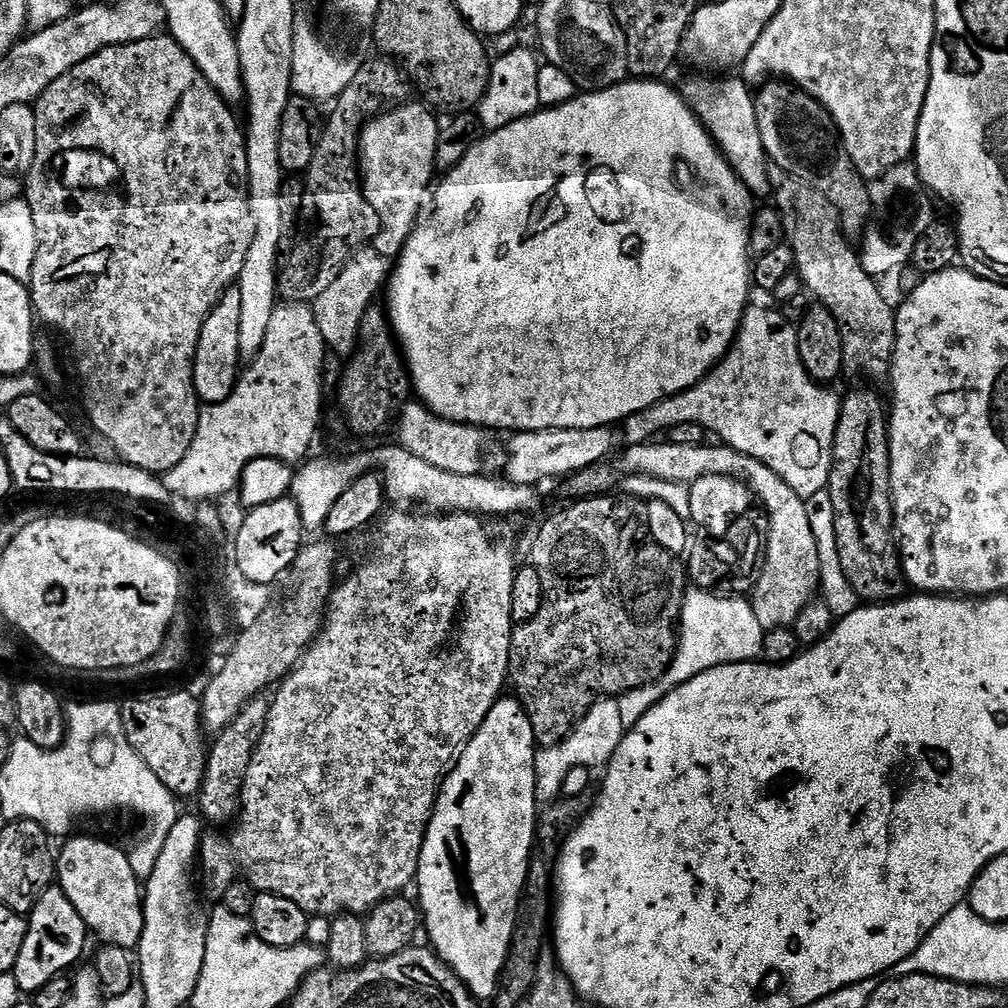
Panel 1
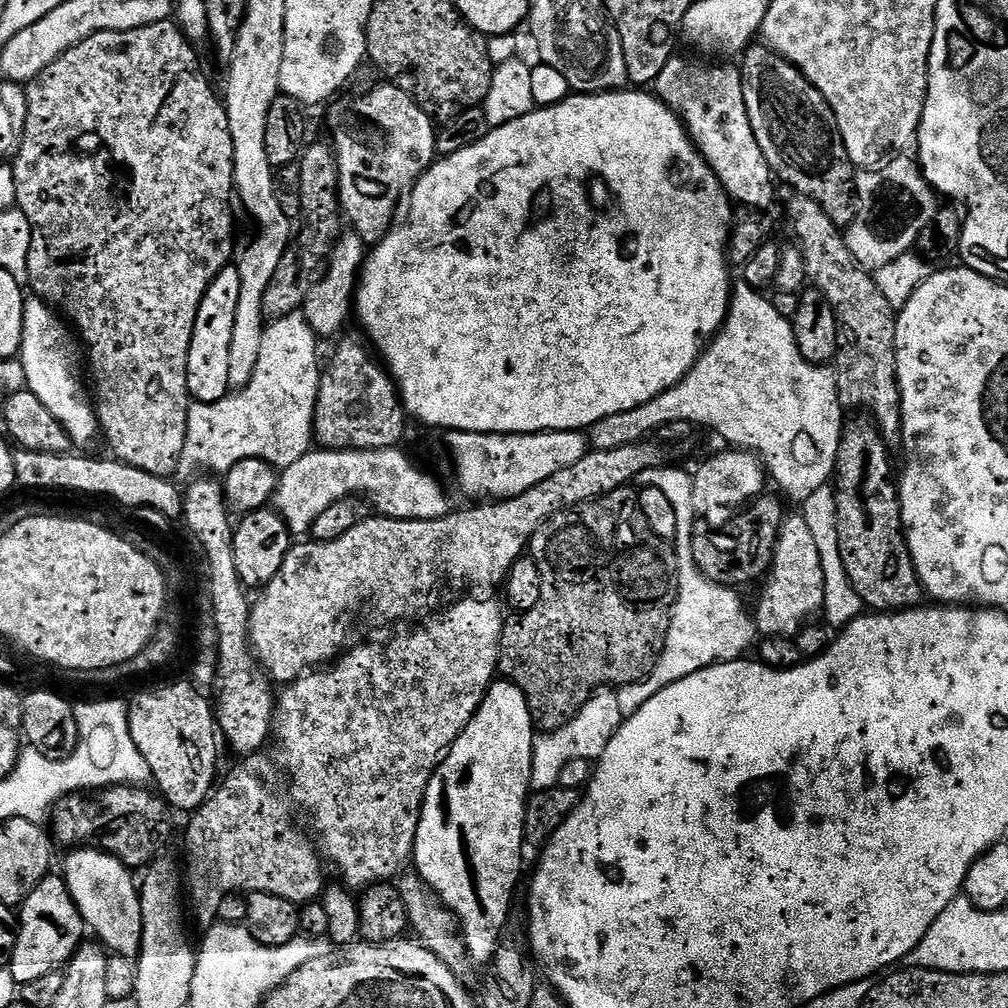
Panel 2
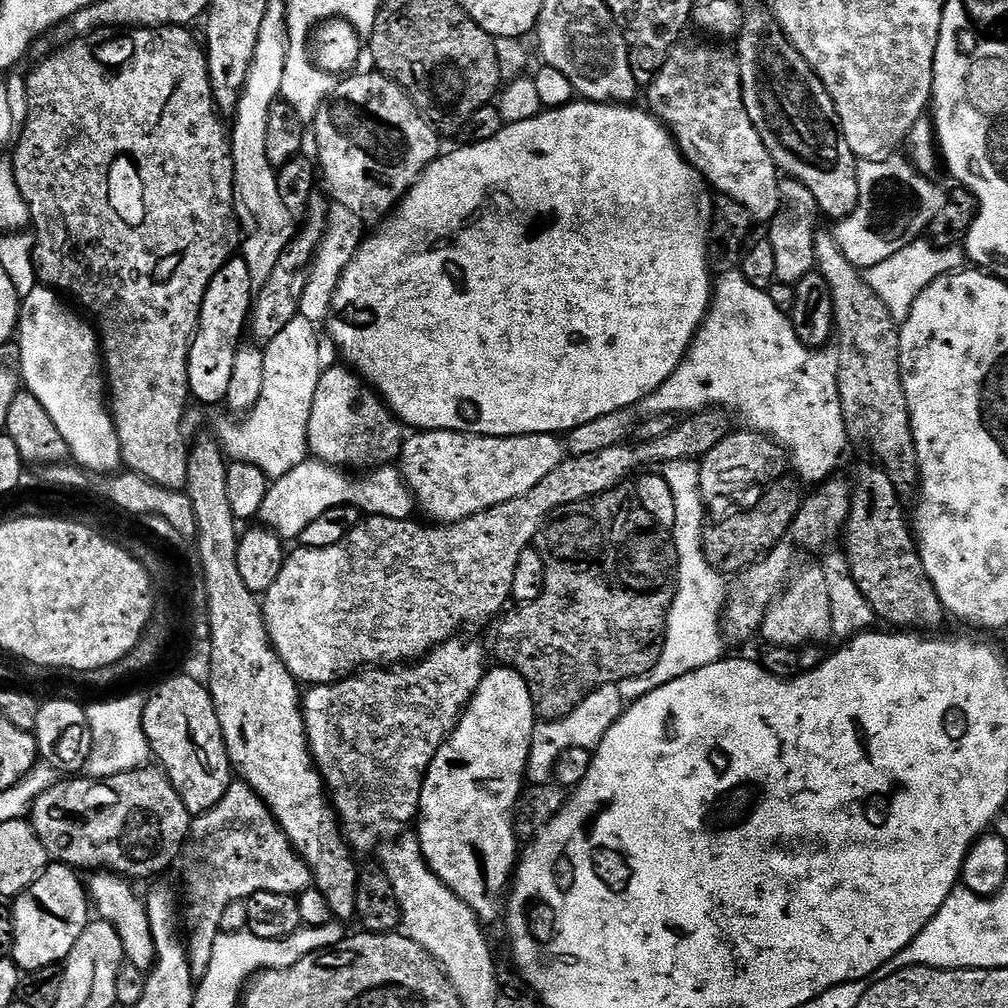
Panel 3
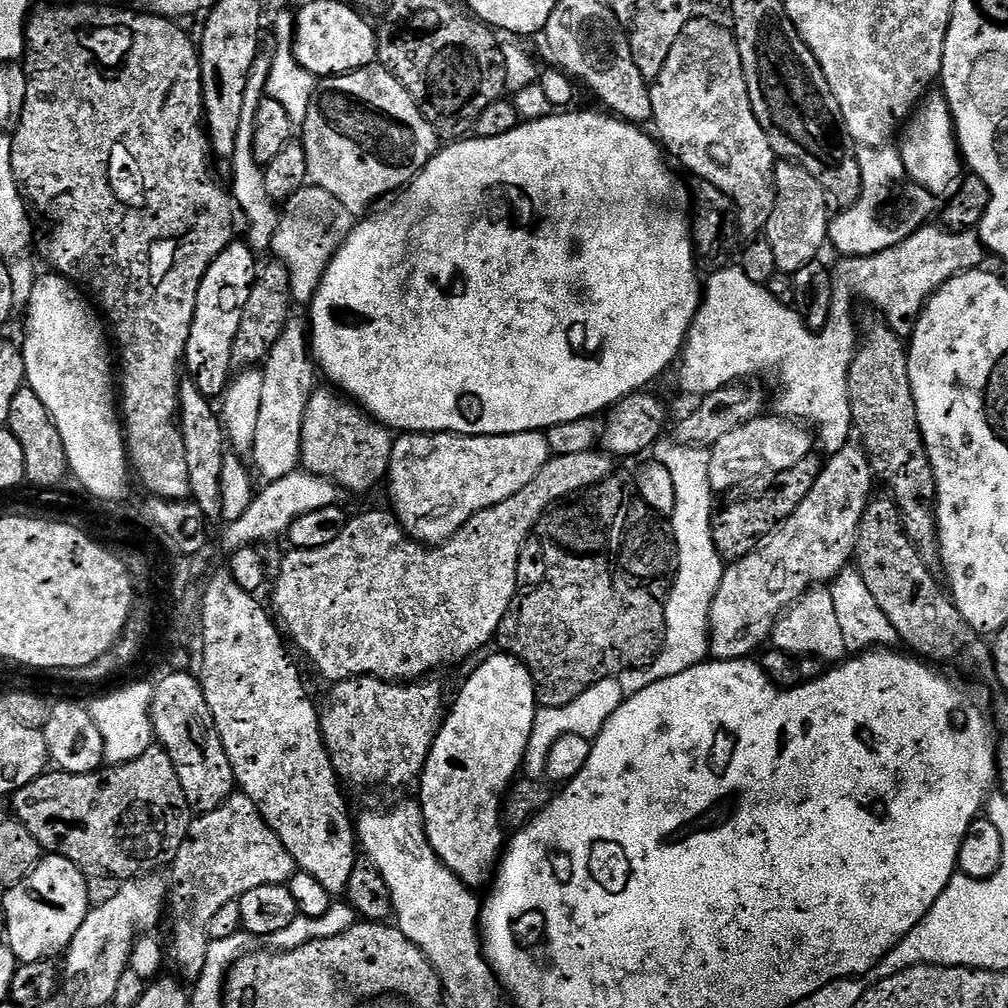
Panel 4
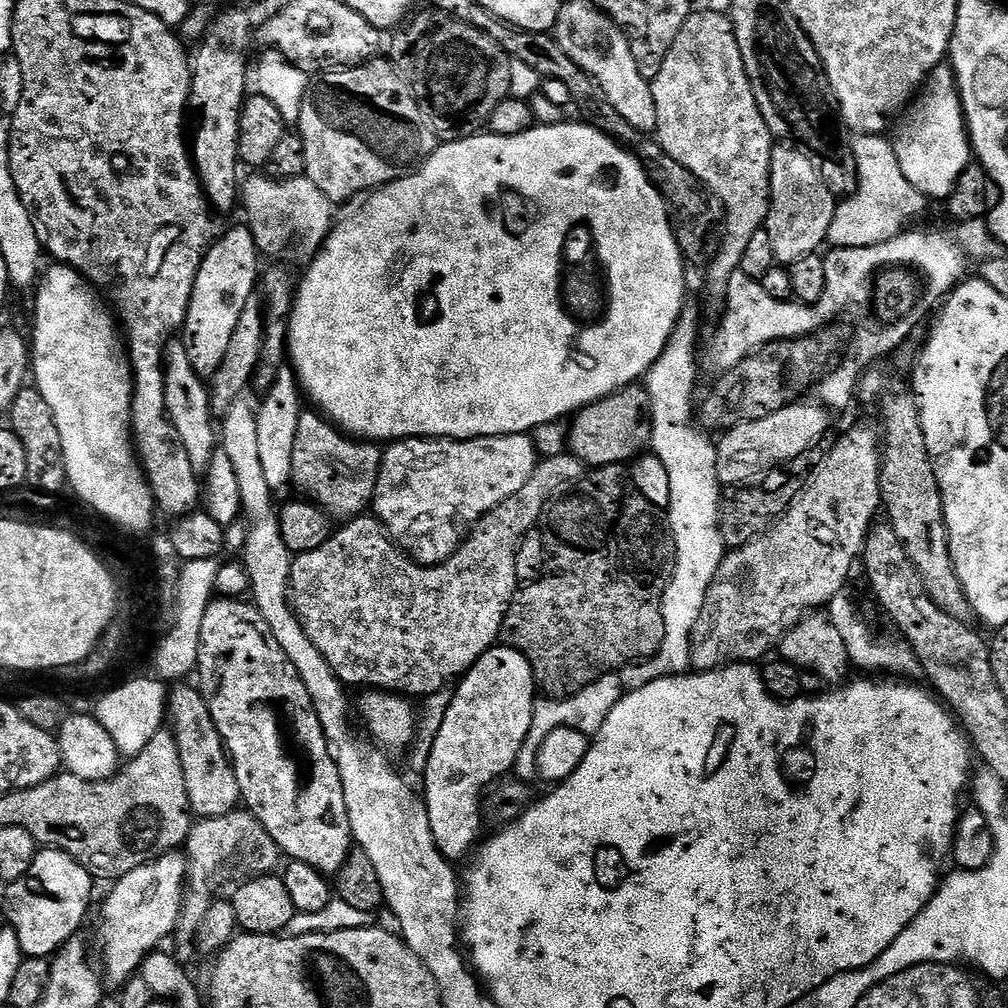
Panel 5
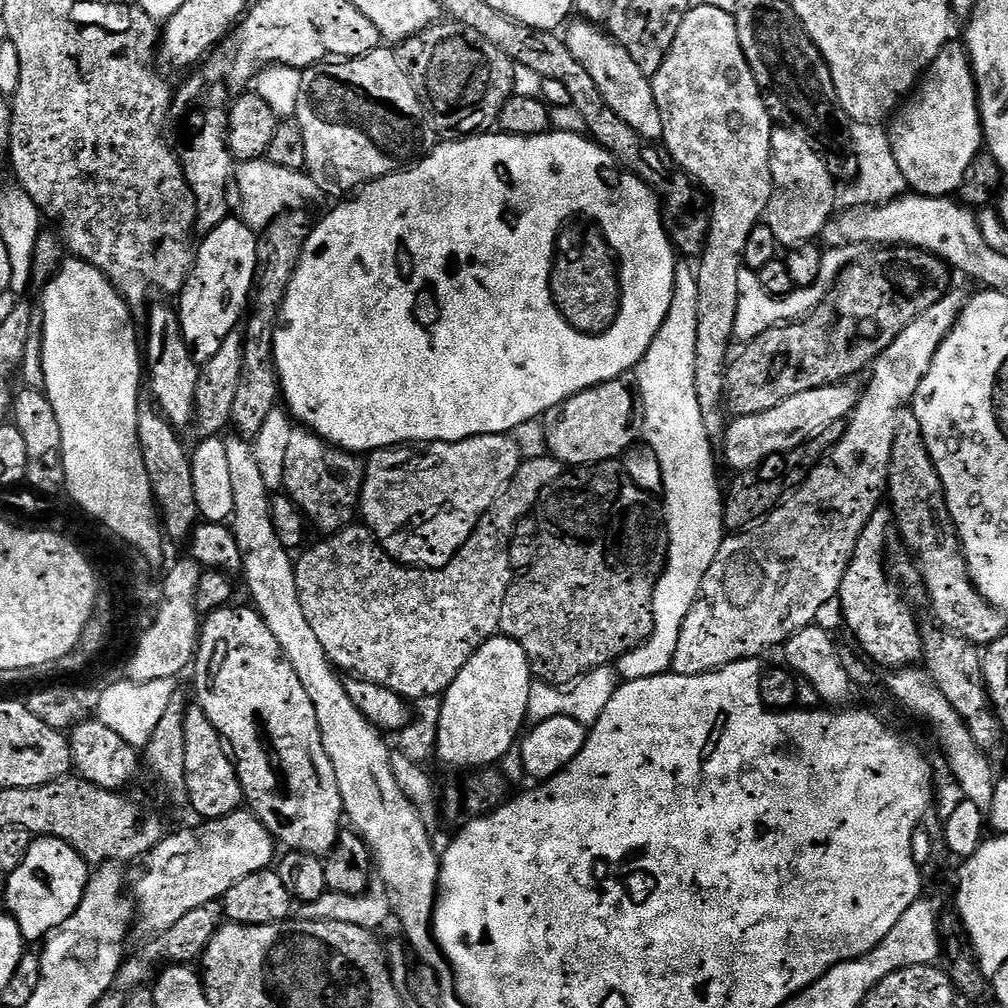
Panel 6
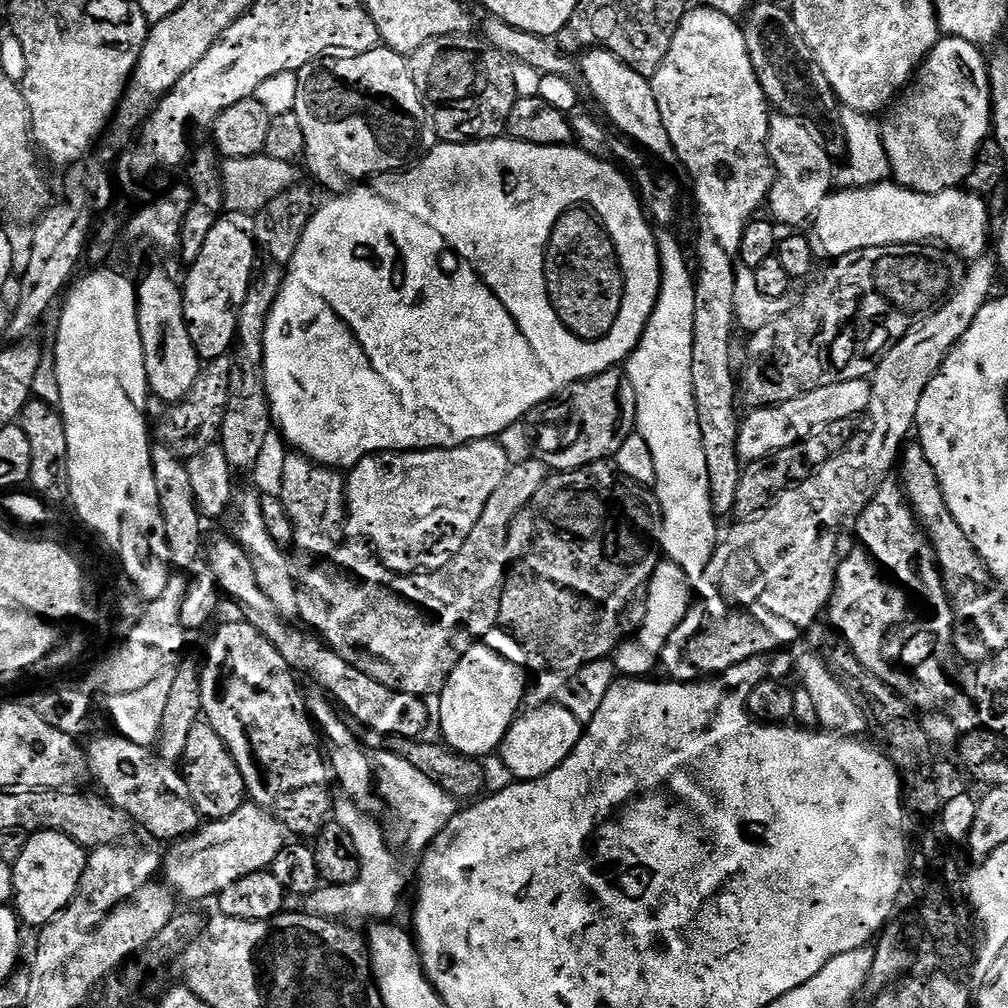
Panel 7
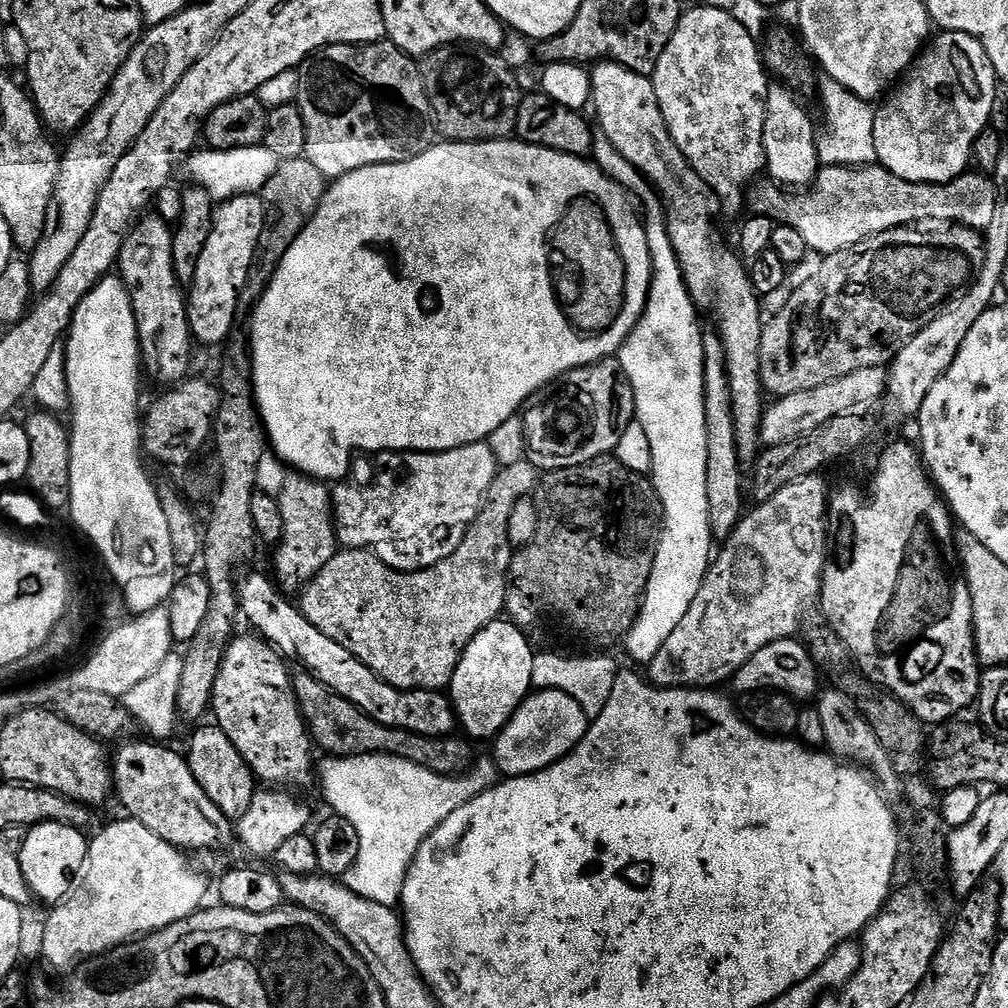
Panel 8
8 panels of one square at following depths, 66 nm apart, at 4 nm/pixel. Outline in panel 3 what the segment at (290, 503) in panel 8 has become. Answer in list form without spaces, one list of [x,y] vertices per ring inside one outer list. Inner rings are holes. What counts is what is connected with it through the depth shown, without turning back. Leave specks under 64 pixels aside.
[[[348,366],[339,367],[325,367],[318,378],[318,390],[314,390],[308,422],[309,453],[324,464],[333,464],[345,470],[371,470],[399,461],[406,439],[405,425],[388,409],[379,392],[359,372]]]

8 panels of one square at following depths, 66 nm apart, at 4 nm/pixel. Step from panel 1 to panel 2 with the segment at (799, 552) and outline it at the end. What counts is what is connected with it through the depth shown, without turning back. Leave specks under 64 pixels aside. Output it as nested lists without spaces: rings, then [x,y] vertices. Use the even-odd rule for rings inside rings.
[[[789,515],[781,524],[780,536],[772,554],[772,566],[763,584],[764,593],[754,611],[756,631],[761,637],[795,637],[813,619],[811,616],[823,609],[822,558],[818,558],[818,542],[814,542],[810,535],[810,526],[806,526],[803,515]]]

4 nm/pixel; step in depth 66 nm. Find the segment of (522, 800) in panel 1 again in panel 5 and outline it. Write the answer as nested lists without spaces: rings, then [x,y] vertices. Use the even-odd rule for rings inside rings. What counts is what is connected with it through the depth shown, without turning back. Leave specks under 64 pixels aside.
[[[507,646],[489,648],[486,654],[482,654],[482,658],[478,658],[474,667],[460,677],[455,688],[456,693],[440,720],[440,729],[432,744],[428,765],[424,768],[424,788],[422,787],[422,799],[430,818],[430,830],[434,834],[436,848],[450,862],[457,862],[464,855],[467,857],[477,847],[481,839],[480,827],[485,827],[486,824],[481,815],[481,801],[485,791],[500,776],[511,773],[517,760],[521,759],[529,743],[528,731],[532,728],[538,699],[536,679],[530,662],[521,652]]]

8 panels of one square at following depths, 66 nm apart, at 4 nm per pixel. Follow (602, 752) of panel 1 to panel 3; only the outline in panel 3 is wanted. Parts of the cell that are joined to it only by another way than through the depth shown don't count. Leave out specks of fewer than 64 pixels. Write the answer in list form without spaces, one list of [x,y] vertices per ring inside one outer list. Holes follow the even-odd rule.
[[[603,684],[601,688],[590,693],[570,715],[537,723],[532,735],[532,749],[528,755],[527,775],[531,783],[542,784],[551,781],[558,758],[568,748],[596,749],[602,738],[606,738],[606,730],[610,730],[610,726],[620,720],[625,707],[626,702],[619,687],[615,684]]]

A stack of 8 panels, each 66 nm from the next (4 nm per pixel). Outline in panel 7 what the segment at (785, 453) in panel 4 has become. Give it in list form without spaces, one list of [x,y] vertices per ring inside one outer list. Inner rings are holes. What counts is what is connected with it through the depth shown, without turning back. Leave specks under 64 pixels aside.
[[[857,378],[810,390],[790,402],[782,402],[772,408],[751,409],[740,422],[738,454],[741,461],[761,460],[786,446],[794,446],[798,441],[810,438],[810,434],[819,428],[830,426],[830,422],[851,421],[852,416],[863,417],[870,406],[871,393],[871,383],[867,379]]]

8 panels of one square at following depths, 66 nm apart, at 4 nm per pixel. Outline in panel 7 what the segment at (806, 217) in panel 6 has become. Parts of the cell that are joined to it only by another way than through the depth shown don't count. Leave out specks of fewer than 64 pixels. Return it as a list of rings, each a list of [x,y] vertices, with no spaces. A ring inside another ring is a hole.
[[[773,113],[768,120],[767,152],[772,163],[774,185],[769,196],[769,209],[777,223],[790,228],[807,225],[820,211],[834,186],[834,167],[827,149],[814,140],[811,127],[790,115]]]

